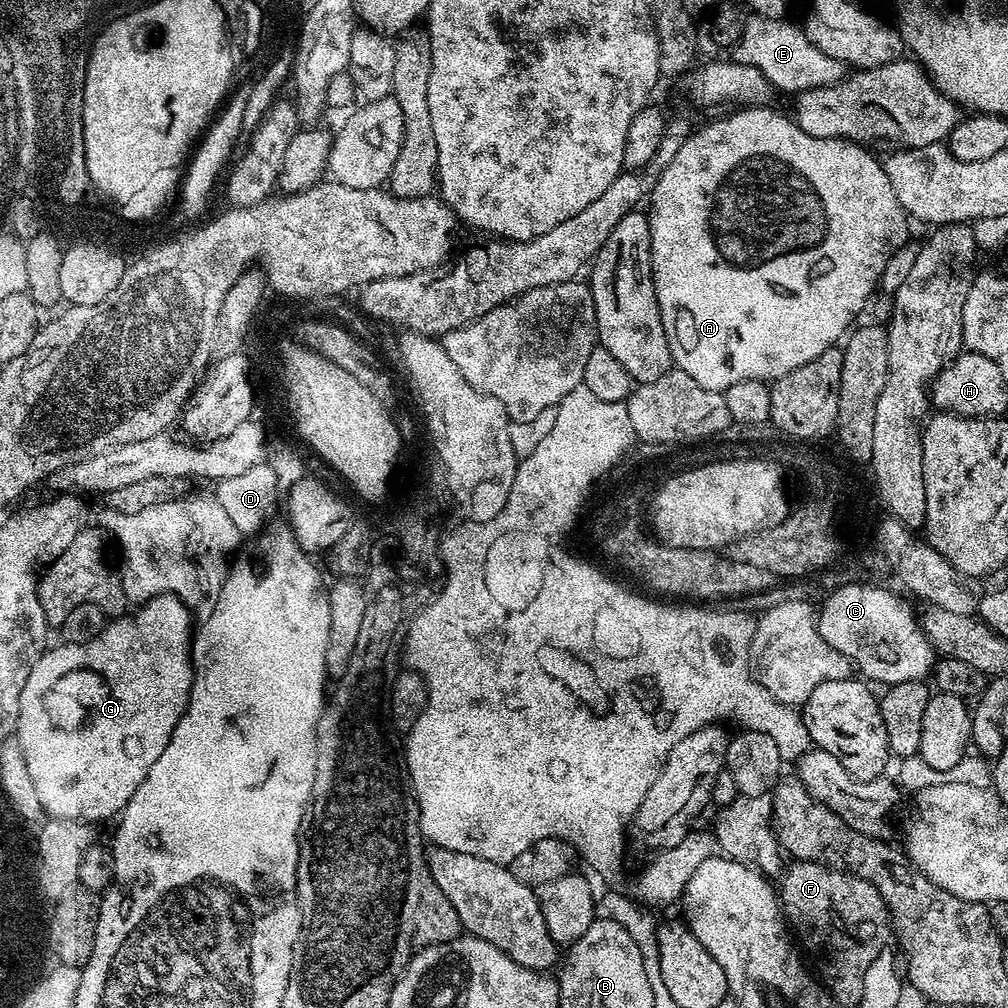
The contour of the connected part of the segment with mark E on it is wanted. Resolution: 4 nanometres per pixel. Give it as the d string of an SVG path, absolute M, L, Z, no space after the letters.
M753 15L745 23L744 36L735 45L735 59L741 64L757 68L768 79L773 89L791 94L809 92L812 88L829 88L839 84L846 76L846 65L822 54L818 46L810 42L803 27L787 24L787 19L771 20L765 16Z

